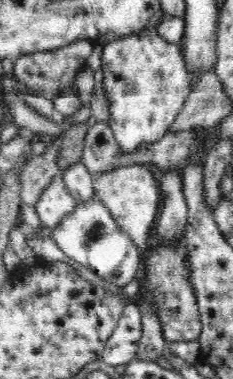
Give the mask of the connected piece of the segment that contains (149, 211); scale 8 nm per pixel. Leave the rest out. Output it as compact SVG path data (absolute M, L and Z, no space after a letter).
M137 164L94 176L94 194L120 229L131 237L141 254L147 249L147 242L150 241L151 230L154 228L154 220L159 208L159 198L162 193L158 182L159 180L156 180L147 168Z

